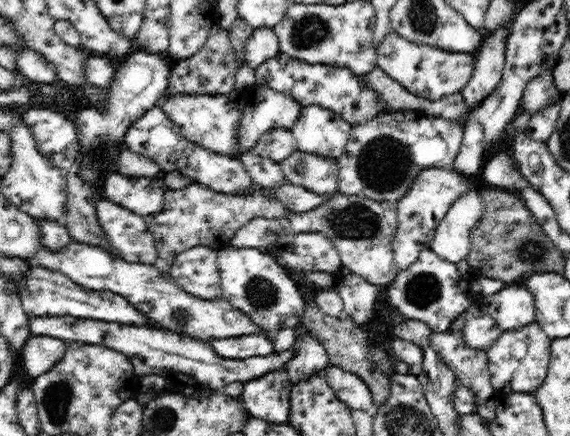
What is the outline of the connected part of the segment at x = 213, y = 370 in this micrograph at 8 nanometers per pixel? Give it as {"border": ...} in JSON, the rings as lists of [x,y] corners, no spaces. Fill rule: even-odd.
{"border":[[[32,316],[28,318],[29,330],[36,336],[51,336],[66,342],[78,342],[90,345],[102,345],[122,353],[128,357],[134,373],[138,378],[146,375],[168,375],[170,372],[182,373],[198,381],[200,385],[212,389],[212,391],[222,392],[223,389],[234,382],[246,383],[248,380],[258,380],[260,376],[266,376],[266,372],[285,368],[286,363],[294,358],[296,351],[290,348],[288,351],[278,355],[275,352],[269,356],[254,356],[244,360],[230,360],[221,358],[211,348],[211,346],[202,340],[194,339],[188,335],[179,335],[165,331],[164,329],[154,328],[152,326],[142,326],[139,324],[120,324],[115,322],[106,322],[105,320],[83,319],[74,316]]]}

